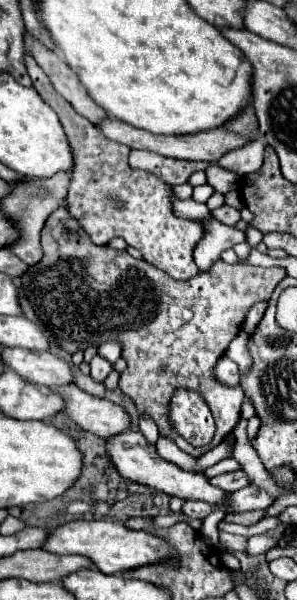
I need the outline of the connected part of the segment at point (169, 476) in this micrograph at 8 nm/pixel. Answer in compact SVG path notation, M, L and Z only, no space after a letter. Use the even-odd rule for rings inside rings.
M124 431L124 435L116 437L116 439L108 439L108 453L112 455L112 463L116 463L116 469L120 471L120 475L124 475L126 479L132 479L136 483L144 483L152 489L164 491L170 497L180 497L180 499L190 499L190 501L206 501L212 503L214 509L208 515L208 525L202 525L200 533L206 541L210 543L218 543L218 535L216 535L216 525L224 519L224 515L228 513L228 509L224 507L224 503L228 501L228 493L210 485L208 477L204 473L192 473L192 471L184 471L178 465L162 459L156 451L156 445L146 441L146 437L140 431Z

